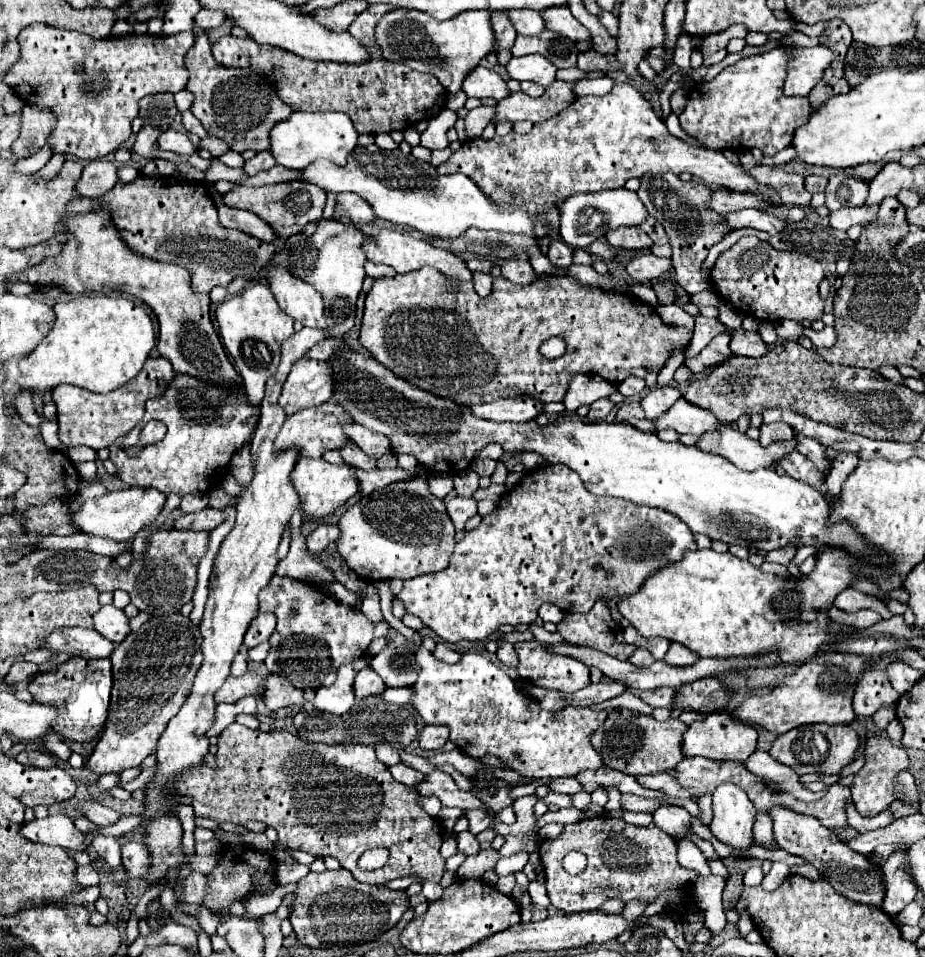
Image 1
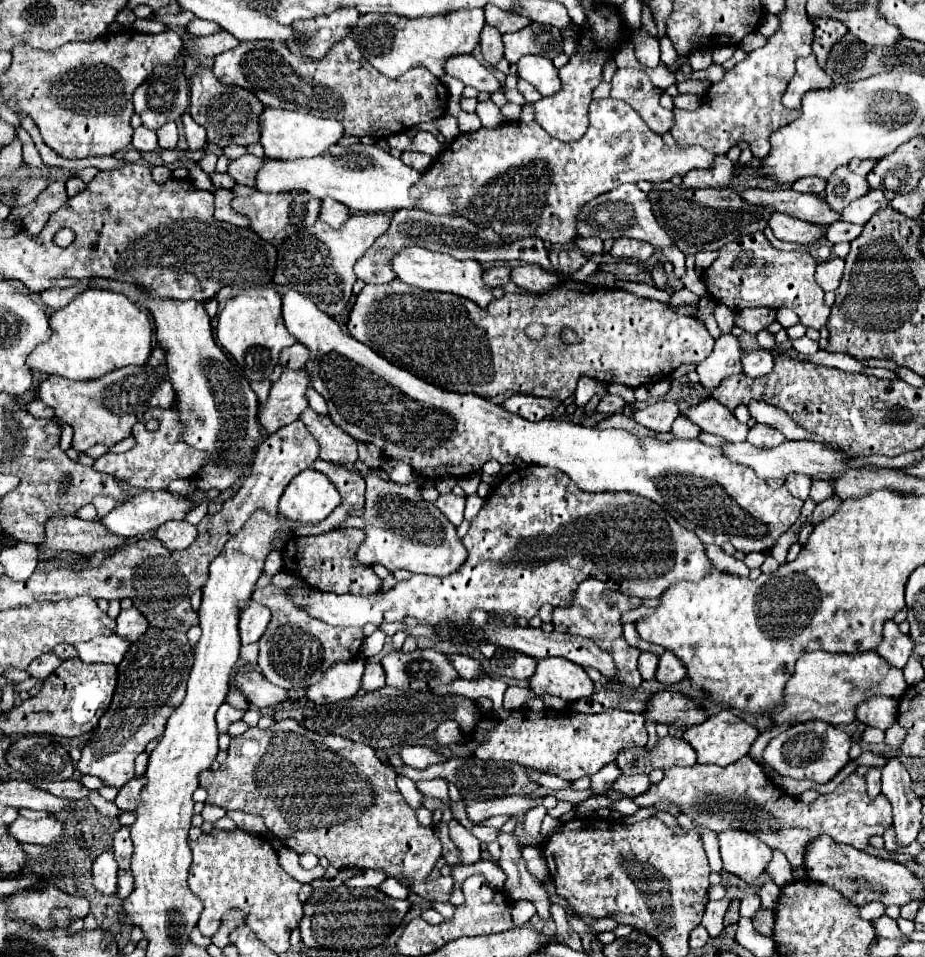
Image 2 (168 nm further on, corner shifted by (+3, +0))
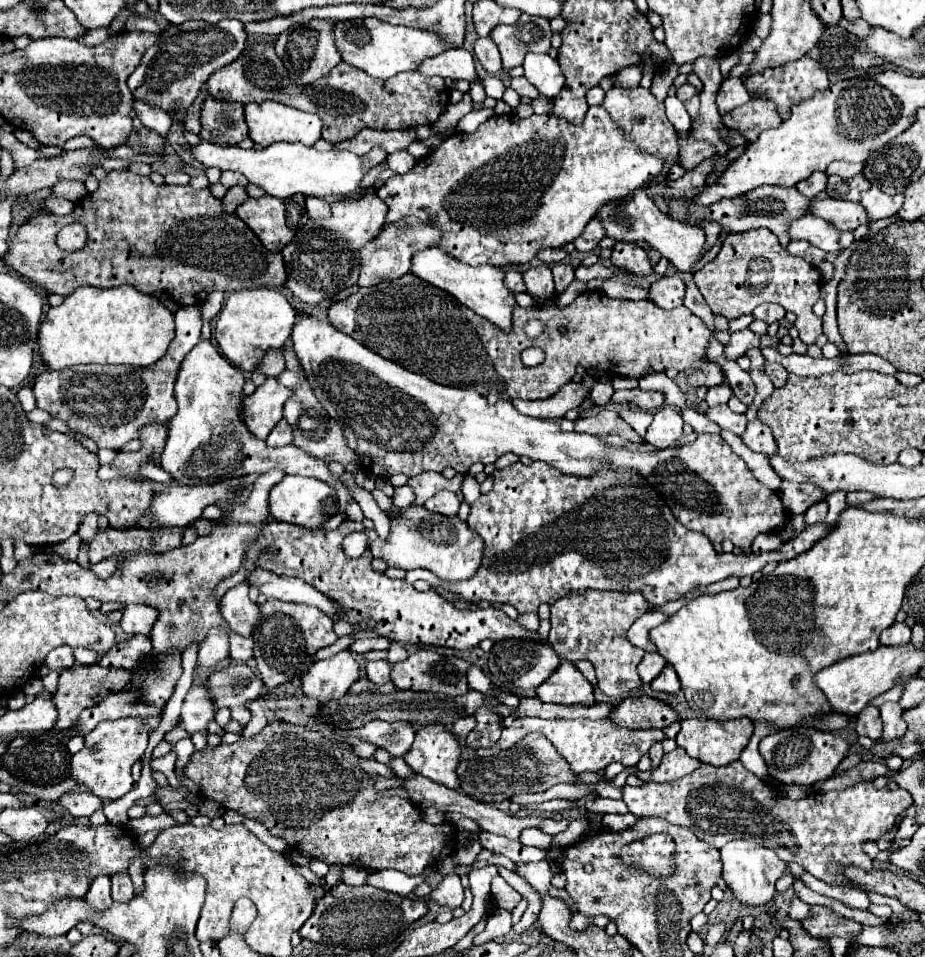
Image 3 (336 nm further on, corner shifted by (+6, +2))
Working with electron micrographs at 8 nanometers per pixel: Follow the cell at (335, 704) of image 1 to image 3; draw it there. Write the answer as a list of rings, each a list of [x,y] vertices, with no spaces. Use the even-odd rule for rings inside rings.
[[[349,649],[317,661],[301,679],[303,693],[319,703],[341,699],[359,679],[359,663]]]

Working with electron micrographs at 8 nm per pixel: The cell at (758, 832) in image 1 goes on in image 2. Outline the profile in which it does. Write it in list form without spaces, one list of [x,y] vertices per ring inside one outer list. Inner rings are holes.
[[[774,851],[774,859],[772,859],[772,865],[768,865],[768,875],[772,877],[772,881],[778,885],[778,887],[784,887],[788,885],[790,881],[794,881],[792,877],[792,867],[786,859],[784,853],[778,853]]]

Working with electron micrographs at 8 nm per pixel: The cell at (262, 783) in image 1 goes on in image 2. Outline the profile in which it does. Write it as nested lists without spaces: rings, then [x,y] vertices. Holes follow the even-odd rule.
[[[282,719],[282,721],[276,721],[276,723],[274,723],[272,727],[268,727],[268,729],[252,727],[252,729],[248,729],[246,733],[242,733],[242,735],[238,735],[238,737],[232,737],[230,749],[228,749],[228,757],[226,757],[226,761],[220,765],[220,769],[218,769],[218,771],[202,771],[198,777],[200,777],[200,787],[204,787],[204,789],[208,791],[206,803],[224,807],[224,809],[228,809],[228,811],[230,811],[230,809],[240,809],[240,811],[244,811],[244,813],[260,815],[260,817],[264,819],[268,831],[274,833],[278,839],[282,839],[284,845],[290,847],[290,849],[294,849],[296,853],[306,853],[306,851],[310,851],[310,853],[314,853],[314,855],[318,855],[318,857],[326,857],[326,859],[330,861],[330,865],[334,865],[334,867],[338,867],[338,869],[356,867],[356,869],[362,869],[362,871],[364,871],[364,869],[380,869],[380,867],[382,867],[382,869],[386,869],[386,873],[388,873],[390,877],[394,877],[394,879],[400,879],[400,877],[410,879],[410,881],[412,881],[412,887],[410,887],[410,889],[412,889],[414,893],[418,893],[420,897],[424,897],[424,899],[428,899],[428,901],[442,901],[442,903],[448,903],[448,901],[450,901],[450,893],[454,891],[454,879],[452,879],[452,877],[438,877],[438,879],[428,881],[428,883],[424,881],[424,879],[432,873],[436,861],[438,861],[440,855],[442,855],[442,843],[440,843],[438,835],[434,833],[432,827],[424,827],[424,825],[418,823],[414,809],[404,801],[402,793],[400,793],[398,787],[396,787],[396,773],[380,763],[380,759],[376,757],[376,751],[374,751],[370,745],[354,743],[354,741],[344,739],[344,737],[338,737],[338,735],[318,735],[318,733],[314,733],[314,731],[308,731],[304,725],[296,723],[294,719]]]

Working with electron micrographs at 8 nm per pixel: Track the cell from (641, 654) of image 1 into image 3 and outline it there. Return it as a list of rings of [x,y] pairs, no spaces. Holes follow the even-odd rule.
[[[645,653],[645,657],[637,665],[637,671],[639,671],[639,677],[643,679],[643,683],[651,683],[661,673],[665,663],[667,661],[659,653]]]

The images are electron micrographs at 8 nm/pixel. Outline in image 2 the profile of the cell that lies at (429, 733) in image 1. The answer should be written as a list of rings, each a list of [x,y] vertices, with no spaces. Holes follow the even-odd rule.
[[[446,721],[434,731],[434,741],[438,745],[452,745],[460,741],[460,737],[462,737],[462,729],[458,727],[456,721]]]

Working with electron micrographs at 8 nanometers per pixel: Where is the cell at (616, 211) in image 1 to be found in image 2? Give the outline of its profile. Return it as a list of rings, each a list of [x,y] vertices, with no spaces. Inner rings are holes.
[[[624,183],[614,191],[608,191],[590,203],[586,203],[578,215],[578,235],[596,235],[600,239],[640,239],[650,243],[654,249],[670,247],[674,241],[668,237],[668,233],[662,229],[662,225],[656,221],[648,195],[638,189],[638,185]]]

